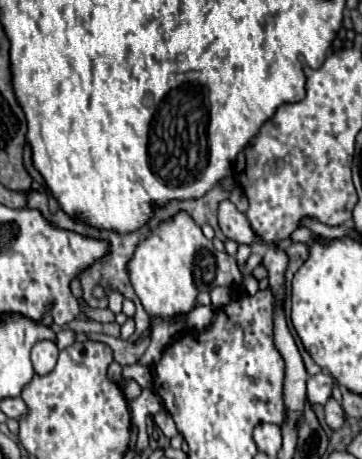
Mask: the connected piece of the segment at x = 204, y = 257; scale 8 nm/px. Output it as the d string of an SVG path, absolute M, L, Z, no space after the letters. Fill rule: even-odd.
M179 211L171 219L161 221L143 241L137 243L135 253L127 263L127 273L137 297L151 317L151 345L139 359L139 365L153 365L159 361L169 339L185 329L185 325L173 325L169 319L175 313L189 313L195 307L197 293L209 291L209 283L215 277L241 277L235 259L227 253L219 253L187 211Z

